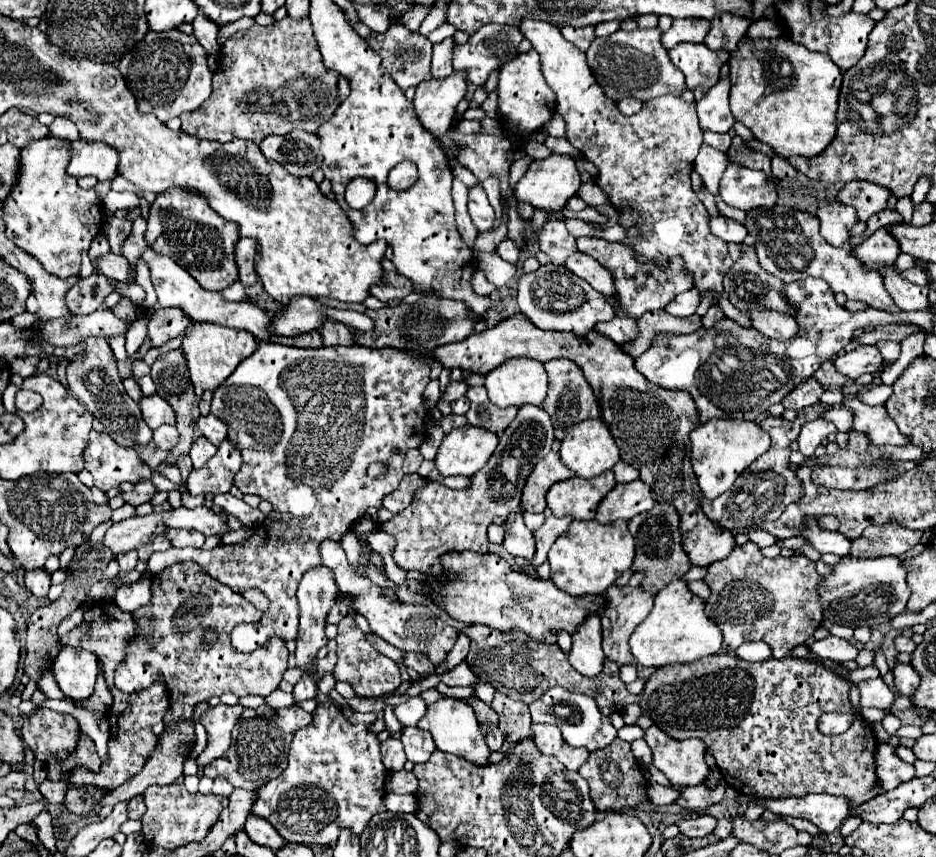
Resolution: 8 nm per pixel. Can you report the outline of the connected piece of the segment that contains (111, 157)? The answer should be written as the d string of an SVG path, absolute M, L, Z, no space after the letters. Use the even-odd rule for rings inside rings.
M73 141L73 159L67 173L73 177L93 175L99 181L111 181L119 175L119 153L105 143Z

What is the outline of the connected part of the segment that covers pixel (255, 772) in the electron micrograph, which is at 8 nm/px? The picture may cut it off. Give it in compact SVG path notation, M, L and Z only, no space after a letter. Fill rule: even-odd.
M261 705L257 709L243 709L237 725L233 727L231 747L225 751L223 757L205 765L203 773L211 779L215 779L217 775L223 775L233 783L233 787L243 787L249 791L259 789L263 783L267 783L269 779L285 771L291 739L301 727L307 727L311 719L313 715L303 711L301 707L273 709L269 705Z

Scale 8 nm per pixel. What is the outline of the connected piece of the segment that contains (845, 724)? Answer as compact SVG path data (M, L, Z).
M849 713L827 715L827 719L819 719L817 729L819 729L823 735L839 735L839 733L845 733L845 731L851 727L853 719L855 719L855 715L849 715Z

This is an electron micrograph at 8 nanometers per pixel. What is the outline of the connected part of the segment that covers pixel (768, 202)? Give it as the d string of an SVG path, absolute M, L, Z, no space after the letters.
M727 165L719 183L719 195L729 207L743 211L755 207L773 207L777 201L775 183L767 179L763 171L745 169L739 165Z

